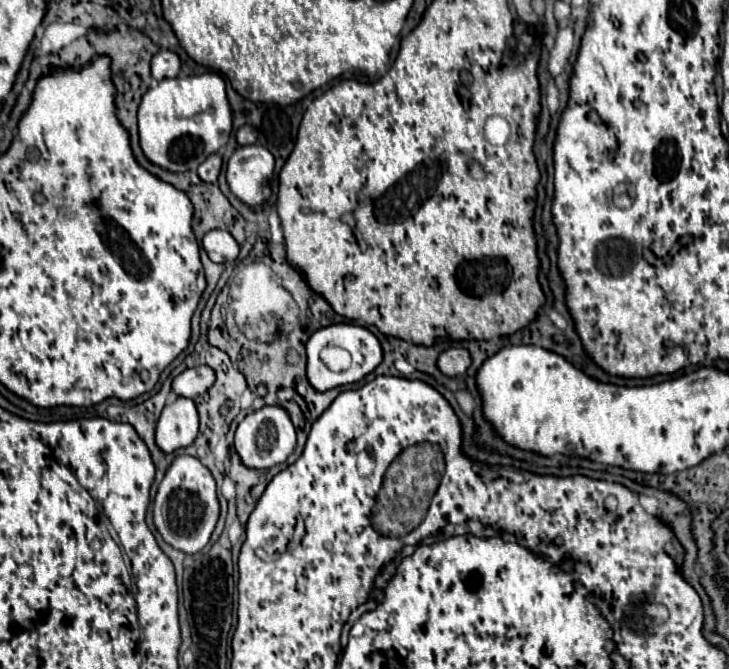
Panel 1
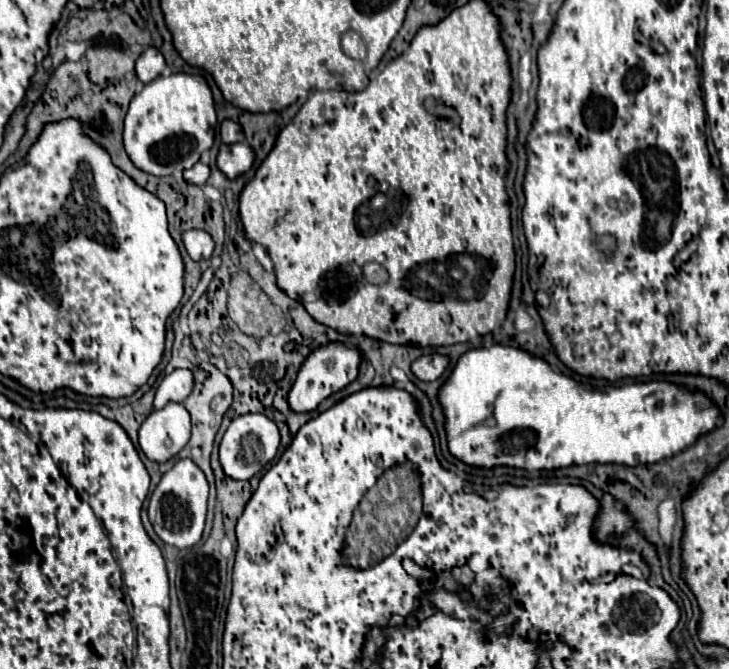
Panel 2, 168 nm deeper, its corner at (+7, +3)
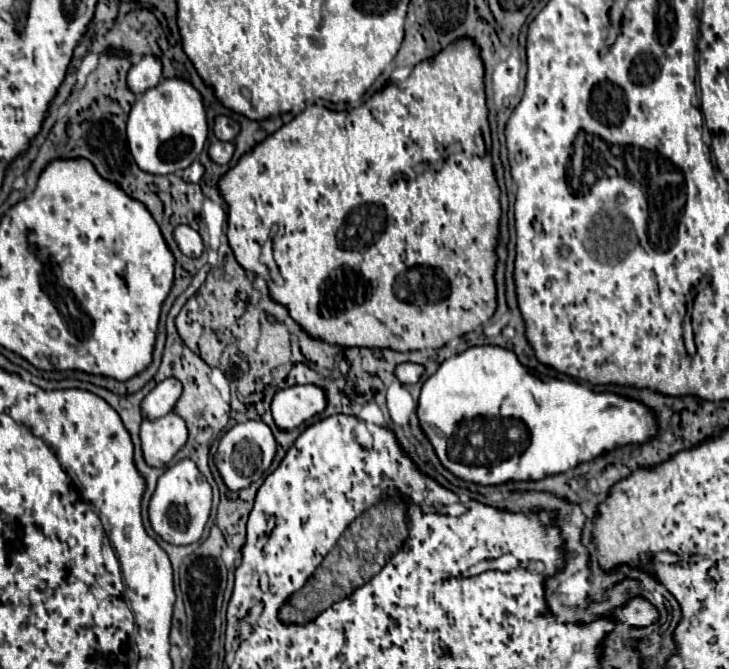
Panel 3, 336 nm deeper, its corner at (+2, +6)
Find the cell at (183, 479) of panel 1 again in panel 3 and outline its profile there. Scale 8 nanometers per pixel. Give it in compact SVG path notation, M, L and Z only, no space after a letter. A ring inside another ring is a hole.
M181 459L169 467L157 481L157 489L149 503L149 519L157 535L171 545L197 543L205 531L211 513L211 485L191 459Z

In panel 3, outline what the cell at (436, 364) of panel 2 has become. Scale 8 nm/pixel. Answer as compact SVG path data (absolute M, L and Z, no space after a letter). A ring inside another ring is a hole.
M401 363L395 369L395 375L401 383L417 383L423 373L425 373L425 367L419 363Z

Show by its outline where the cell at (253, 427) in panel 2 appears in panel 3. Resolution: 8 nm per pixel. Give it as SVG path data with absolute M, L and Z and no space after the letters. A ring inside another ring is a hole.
M243 421L243 423L237 423L235 427L231 427L221 437L219 449L215 453L215 465L217 465L225 485L231 491L239 491L239 489L249 487L253 481L257 481L267 471L275 453L277 453L277 441L275 441L273 431L269 429L269 425L265 425L261 421Z

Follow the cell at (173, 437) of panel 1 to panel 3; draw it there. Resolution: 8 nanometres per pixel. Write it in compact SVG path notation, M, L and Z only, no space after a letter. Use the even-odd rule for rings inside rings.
M175 411L163 415L161 419L143 419L141 445L145 461L151 467L167 465L185 445L187 435L187 423Z

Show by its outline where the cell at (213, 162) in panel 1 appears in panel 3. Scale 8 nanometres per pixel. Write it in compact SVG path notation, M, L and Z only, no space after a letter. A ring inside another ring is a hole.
M195 161L195 163L191 163L191 165L183 171L183 179L189 181L189 183L199 183L199 179L203 177L203 173L205 173L205 167L203 167L199 161Z

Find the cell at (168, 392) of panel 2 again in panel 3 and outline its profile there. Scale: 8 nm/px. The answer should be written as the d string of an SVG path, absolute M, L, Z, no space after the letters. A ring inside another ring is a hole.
M165 379L143 399L141 405L143 413L149 419L159 419L169 411L173 411L179 397L181 397L181 383L177 383L177 379Z

